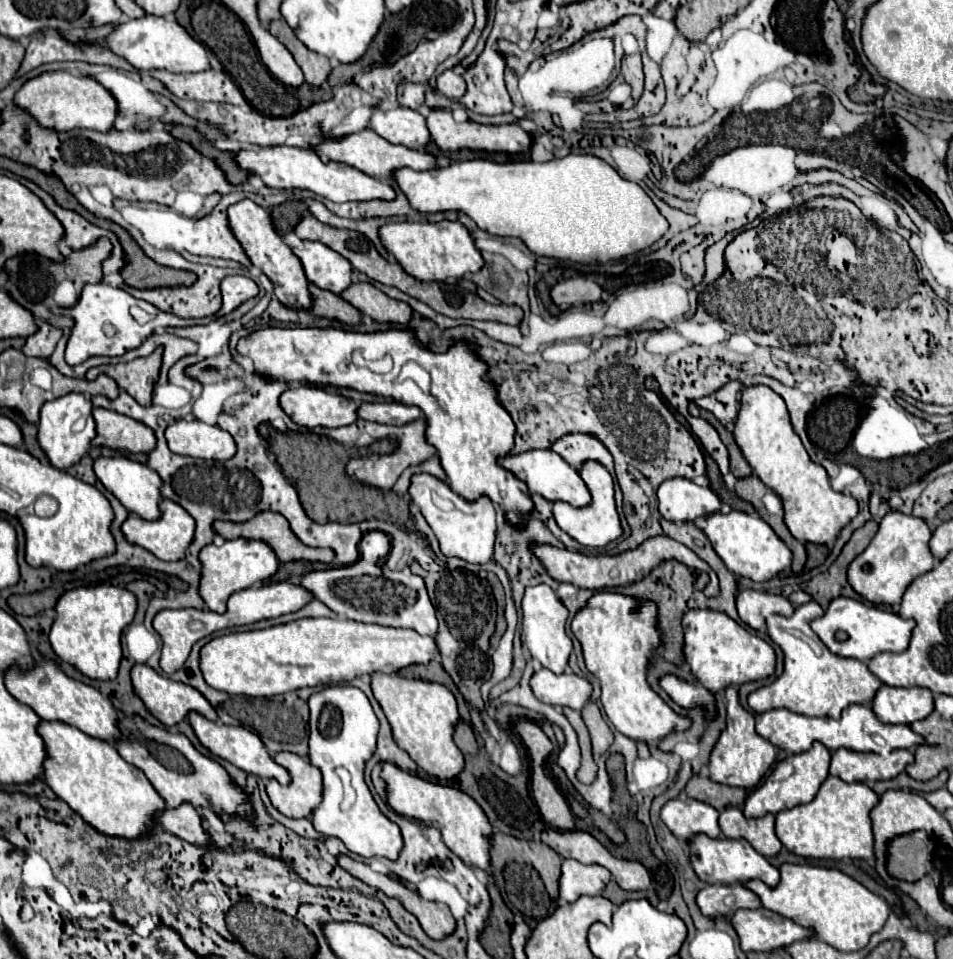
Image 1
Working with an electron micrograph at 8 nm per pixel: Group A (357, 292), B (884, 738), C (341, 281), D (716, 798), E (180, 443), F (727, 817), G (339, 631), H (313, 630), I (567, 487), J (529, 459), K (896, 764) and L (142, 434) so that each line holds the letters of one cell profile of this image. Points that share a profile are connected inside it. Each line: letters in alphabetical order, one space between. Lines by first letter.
A
B
C
D
E
F
G H
I J
K
L

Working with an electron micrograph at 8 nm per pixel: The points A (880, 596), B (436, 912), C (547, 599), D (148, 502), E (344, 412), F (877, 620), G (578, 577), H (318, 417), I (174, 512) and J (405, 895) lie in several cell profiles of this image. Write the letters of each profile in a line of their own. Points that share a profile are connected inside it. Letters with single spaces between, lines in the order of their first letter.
A
B J
C
D
E H
F
G
I

